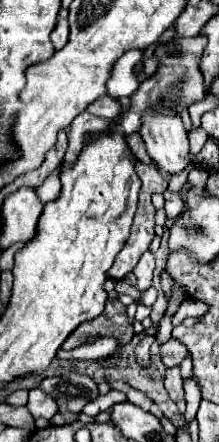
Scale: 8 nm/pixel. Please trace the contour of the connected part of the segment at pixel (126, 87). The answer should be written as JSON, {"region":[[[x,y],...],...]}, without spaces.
{"region":[[[134,49],[134,51],[126,51],[126,55],[122,55],[116,61],[116,67],[108,79],[108,95],[118,99],[118,97],[128,97],[132,95],[132,91],[138,87],[138,79],[134,77],[134,67],[136,63],[140,63],[142,59],[142,51]]]}

